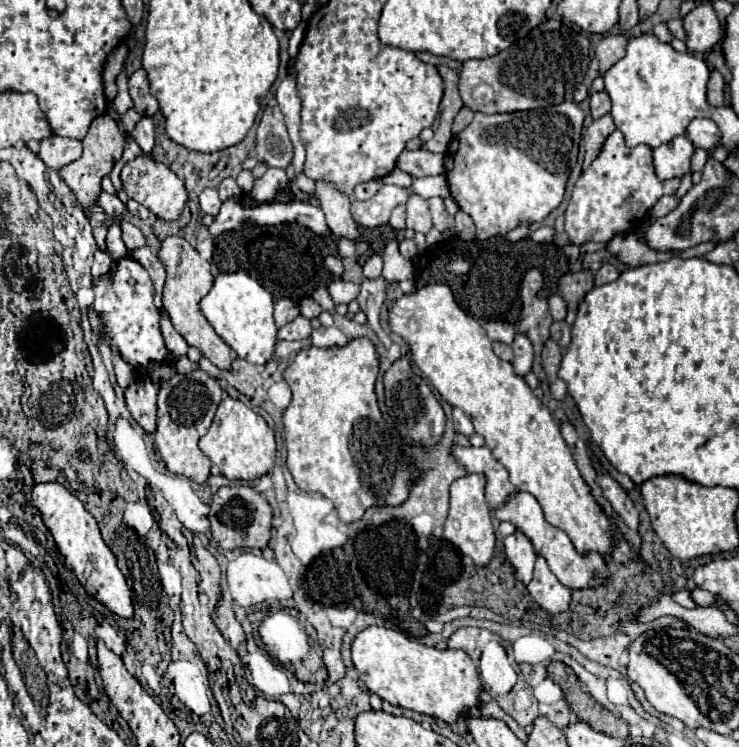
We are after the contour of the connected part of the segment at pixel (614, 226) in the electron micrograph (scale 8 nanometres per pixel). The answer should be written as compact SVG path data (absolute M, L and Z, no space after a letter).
M613 131L599 157L575 183L567 211L565 233L571 245L585 245L587 241L611 241L615 235L635 233L645 225L649 209L663 197L673 195L679 187L679 179L659 181L653 169L653 151L645 145L629 149L621 131Z

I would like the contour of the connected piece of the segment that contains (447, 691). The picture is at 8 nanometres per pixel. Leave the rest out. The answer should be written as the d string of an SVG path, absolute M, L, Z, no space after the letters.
M367 627L363 629L353 645L351 645L351 655L353 655L353 665L359 673L359 677L365 681L367 689L375 695L379 695L383 701L391 705L399 705L403 709L411 709L421 715L437 717L449 725L457 723L457 719L469 711L469 709L479 709L481 705L481 679L477 673L477 667L473 659L459 649L435 649L427 647L417 638L407 635L405 632L386 627Z

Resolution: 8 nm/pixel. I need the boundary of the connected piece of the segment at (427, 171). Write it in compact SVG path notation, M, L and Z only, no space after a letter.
M425 147L409 151L405 149L401 157L397 159L397 167L413 177L429 177L429 175L439 175L445 173L443 165L443 155L441 153L431 153Z

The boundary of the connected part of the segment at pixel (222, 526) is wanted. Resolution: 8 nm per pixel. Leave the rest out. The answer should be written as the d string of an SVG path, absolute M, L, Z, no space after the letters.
M249 485L221 487L213 495L209 521L211 521L213 539L225 551L233 551L233 549L261 549L263 551L271 541L273 509L267 503L267 499Z

